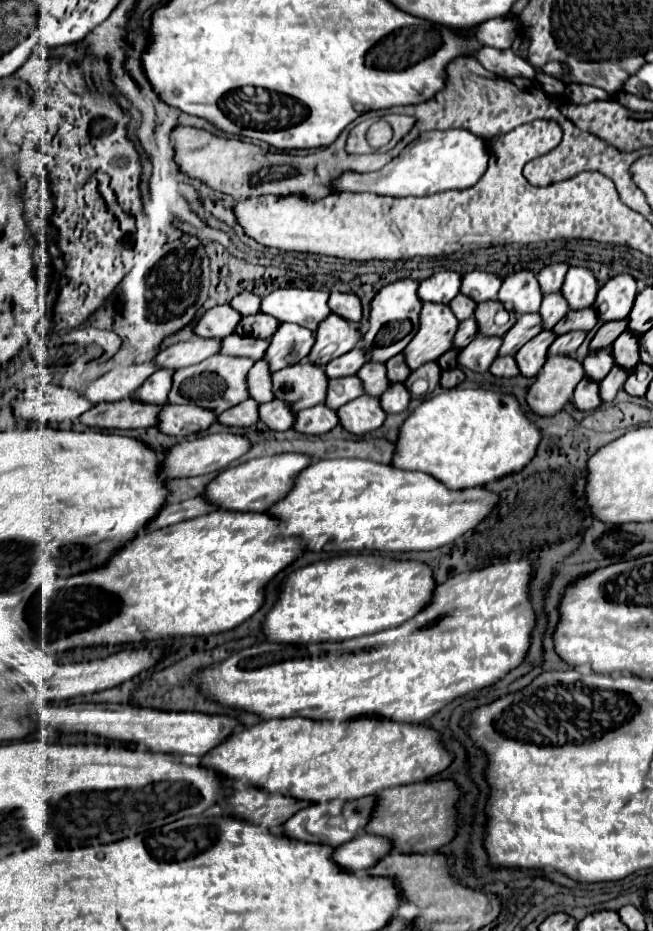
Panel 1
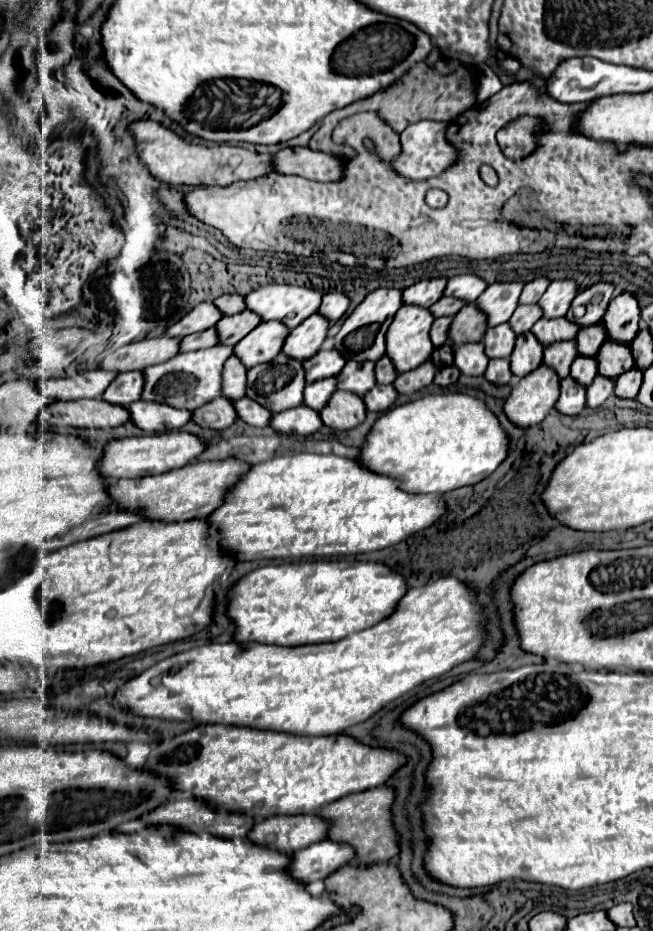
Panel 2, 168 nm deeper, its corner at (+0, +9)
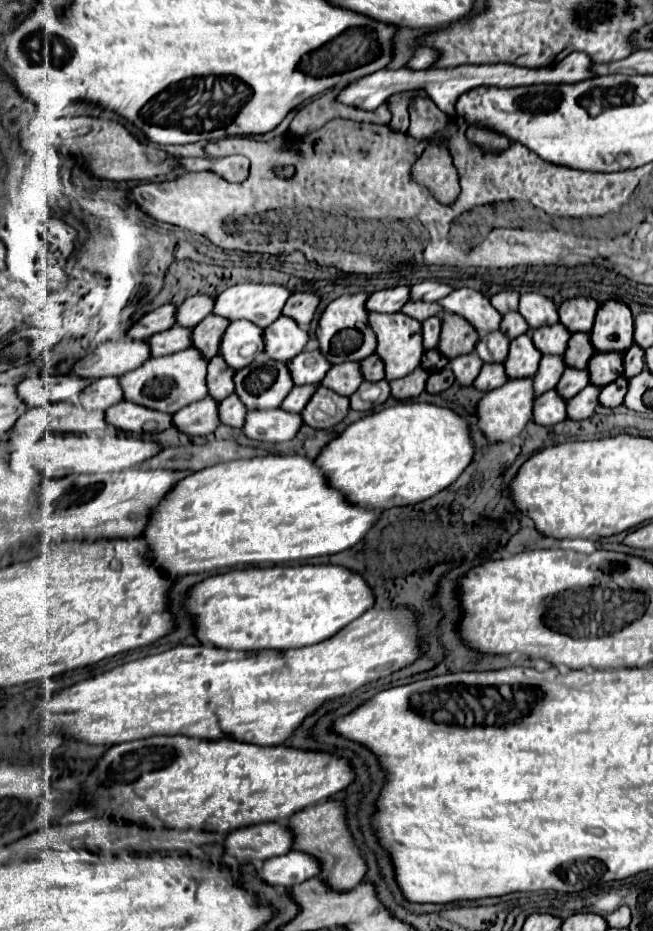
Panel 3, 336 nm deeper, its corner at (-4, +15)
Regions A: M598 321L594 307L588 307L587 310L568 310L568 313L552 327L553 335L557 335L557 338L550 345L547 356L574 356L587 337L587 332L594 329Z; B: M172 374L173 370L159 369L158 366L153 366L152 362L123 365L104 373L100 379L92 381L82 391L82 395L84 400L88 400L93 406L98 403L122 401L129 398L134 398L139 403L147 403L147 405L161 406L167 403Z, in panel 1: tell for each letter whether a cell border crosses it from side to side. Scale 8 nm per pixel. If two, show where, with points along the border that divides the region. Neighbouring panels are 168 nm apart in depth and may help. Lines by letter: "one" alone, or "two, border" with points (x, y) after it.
A: two, border (586, 332), (583, 330), (570, 330), (557, 336)
B: two, border (159, 370), (155, 370), (132, 393), (133, 397)

